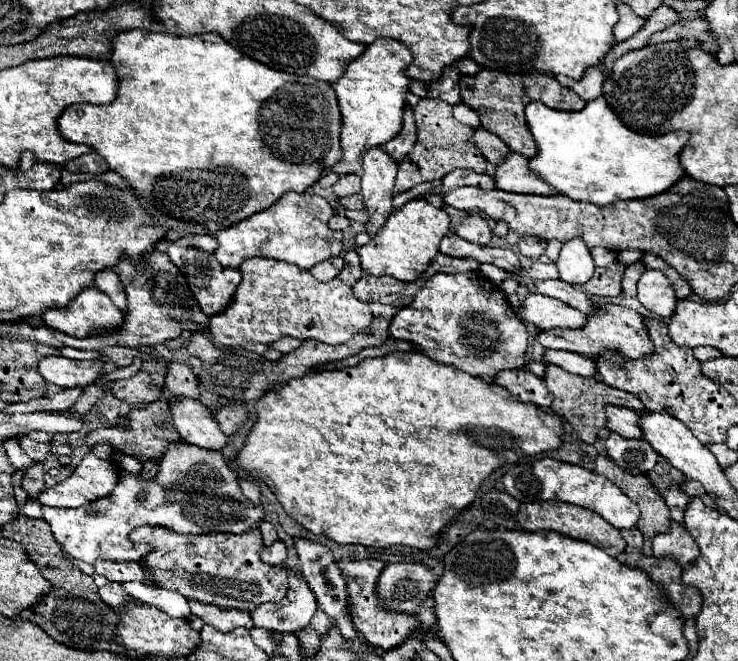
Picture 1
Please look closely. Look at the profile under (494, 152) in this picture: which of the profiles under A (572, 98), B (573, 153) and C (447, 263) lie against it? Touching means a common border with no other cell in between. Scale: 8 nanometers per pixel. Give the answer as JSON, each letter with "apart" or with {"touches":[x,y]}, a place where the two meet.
{"A":{"touches":[497,135]},"B":"apart","C":"apart"}

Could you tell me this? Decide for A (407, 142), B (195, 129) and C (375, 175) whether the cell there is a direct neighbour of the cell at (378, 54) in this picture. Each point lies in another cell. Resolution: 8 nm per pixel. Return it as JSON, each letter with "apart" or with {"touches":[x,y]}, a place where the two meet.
{"A":{"touches":[400,129]},"B":{"touches":[340,126]},"C":{"touches":[365,153]}}

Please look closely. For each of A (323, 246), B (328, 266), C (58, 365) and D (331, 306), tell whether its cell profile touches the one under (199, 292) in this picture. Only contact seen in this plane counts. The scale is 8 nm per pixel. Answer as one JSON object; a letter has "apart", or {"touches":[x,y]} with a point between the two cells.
{"A":{"touches":[217,260]},"B":"apart","C":"apart","D":{"touches":[231,296]}}

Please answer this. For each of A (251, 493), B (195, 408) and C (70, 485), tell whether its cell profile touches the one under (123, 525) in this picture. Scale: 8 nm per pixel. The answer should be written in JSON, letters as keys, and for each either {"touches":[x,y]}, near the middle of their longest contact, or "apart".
{"A":{"touches":[245,496]},"B":{"touches":[199,446]},"C":{"touches":[88,501]}}

